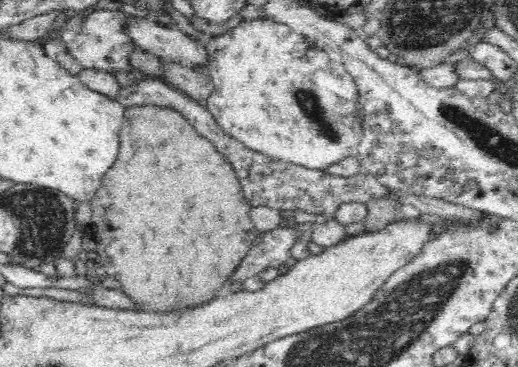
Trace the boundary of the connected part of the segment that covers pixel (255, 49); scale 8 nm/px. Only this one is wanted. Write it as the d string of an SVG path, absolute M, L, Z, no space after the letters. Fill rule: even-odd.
M259 17L253 21L243 20L227 33L205 40L205 46L207 50L205 72L212 79L213 89L211 95L202 103L231 137L239 140L249 149L267 155L273 160L300 165L307 169L325 170L347 157L357 157L358 145L362 136L362 124L355 81L339 62L333 61L329 57L323 48L314 45L314 42L309 41L306 36L302 36L283 22L275 22L272 18L259 19Z

